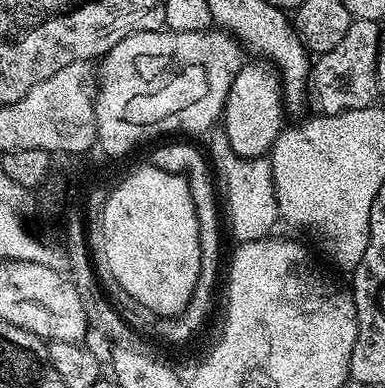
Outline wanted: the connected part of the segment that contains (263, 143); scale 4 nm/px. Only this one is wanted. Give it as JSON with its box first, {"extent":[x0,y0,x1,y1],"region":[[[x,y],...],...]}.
{"extent":[221,60,284,159],"region":[[[259,60],[244,63],[230,85],[221,115],[223,131],[233,151],[242,158],[250,159],[266,155],[284,127],[283,114],[282,82],[274,67]]]}

